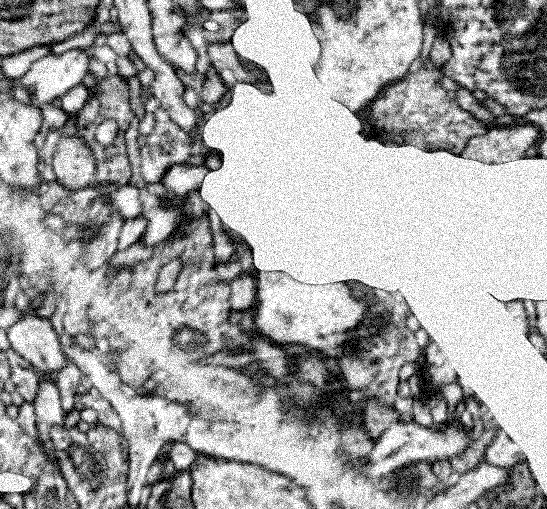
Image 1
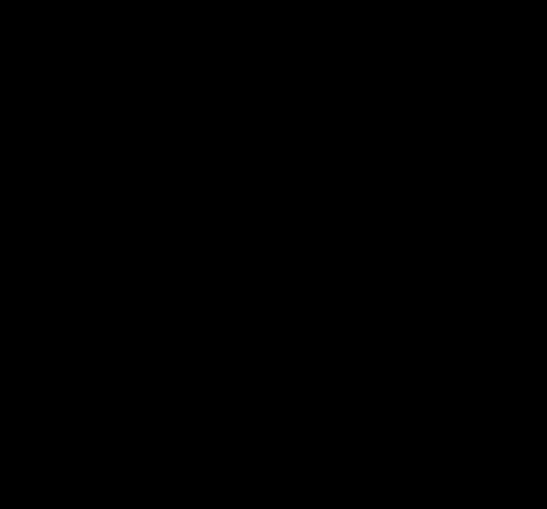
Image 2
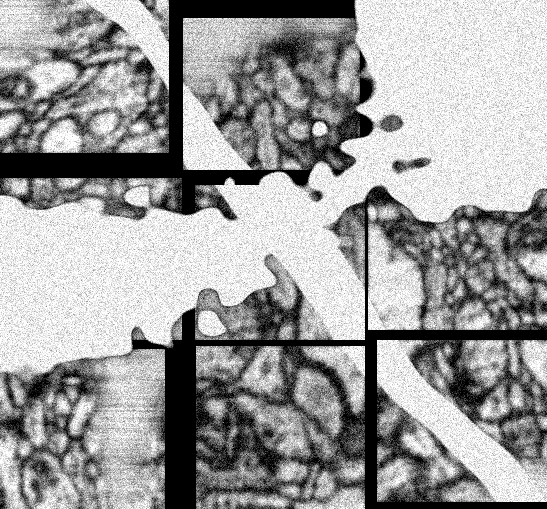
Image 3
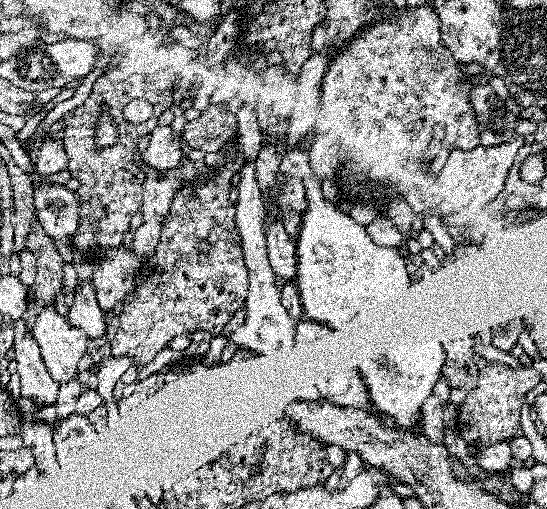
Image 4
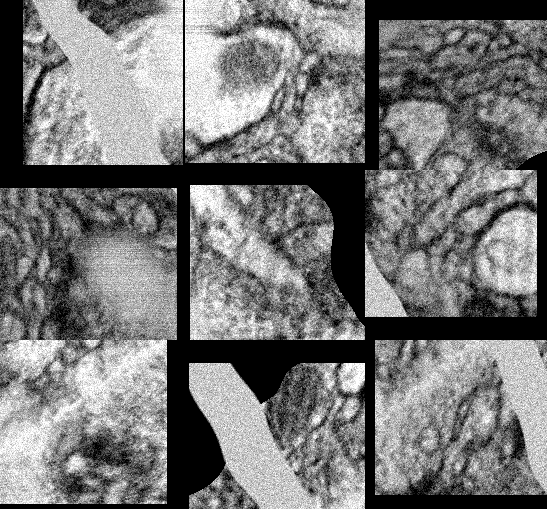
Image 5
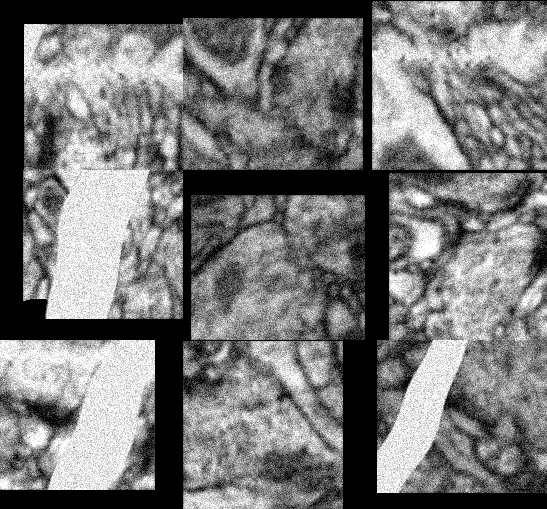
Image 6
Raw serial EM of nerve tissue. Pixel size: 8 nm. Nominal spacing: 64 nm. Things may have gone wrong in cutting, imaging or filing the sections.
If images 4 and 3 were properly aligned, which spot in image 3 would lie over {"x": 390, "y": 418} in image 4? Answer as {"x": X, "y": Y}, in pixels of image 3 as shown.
{"x": 360, "y": 437}

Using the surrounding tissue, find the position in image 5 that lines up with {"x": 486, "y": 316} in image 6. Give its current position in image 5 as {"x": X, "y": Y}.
{"x": 443, "y": 410}

